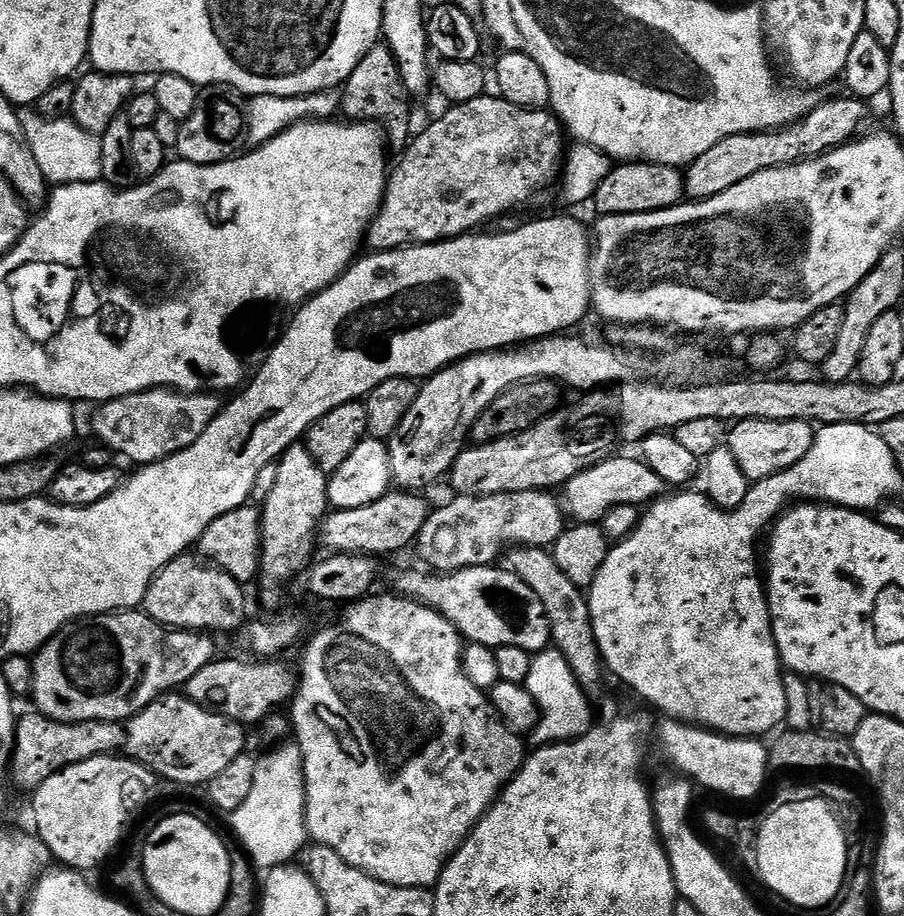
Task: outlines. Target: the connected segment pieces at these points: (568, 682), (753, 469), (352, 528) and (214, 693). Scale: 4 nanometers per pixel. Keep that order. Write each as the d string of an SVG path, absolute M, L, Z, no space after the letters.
M545 650L533 655L526 687L530 690L536 705L540 707L540 721L536 724L536 729L530 733L533 745L547 746L571 742L593 731L593 705L582 690L578 678L574 676L574 670L559 650Z
M737 420L726 436L726 446L738 458L742 472L749 482L770 478L782 470L790 470L794 462L802 462L816 437L813 425L807 420Z
M392 490L378 502L371 503L370 506L356 508L341 508L329 511L324 517L324 523L320 525L318 533L319 539L333 553L354 552L361 555L379 556L378 554L390 554L406 547L410 542L415 543L420 535L422 526L428 521L430 507L427 502L418 497L414 492L402 490Z
M217 658L211 660L190 682L186 685L186 695L196 704L202 704L211 708L213 712L219 712L228 720L235 720L237 724L245 726L263 725L269 716L289 703L296 695L298 676L286 665L280 664L276 658L247 658L248 660L223 660Z

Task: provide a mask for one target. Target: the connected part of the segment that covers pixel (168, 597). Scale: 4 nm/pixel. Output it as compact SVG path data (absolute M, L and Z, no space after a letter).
M185 554L174 558L153 578L146 590L143 612L165 628L186 628L189 632L209 634L232 631L235 633L243 629L246 623L245 589L230 574L221 572L215 566L205 566L193 556Z

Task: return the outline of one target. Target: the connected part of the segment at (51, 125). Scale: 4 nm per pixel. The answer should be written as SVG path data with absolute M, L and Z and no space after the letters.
M35 110L25 111L20 121L26 130L30 150L34 150L38 166L42 166L42 174L46 174L49 185L95 184L101 179L102 150L100 136L97 133L80 128L71 118L47 120Z

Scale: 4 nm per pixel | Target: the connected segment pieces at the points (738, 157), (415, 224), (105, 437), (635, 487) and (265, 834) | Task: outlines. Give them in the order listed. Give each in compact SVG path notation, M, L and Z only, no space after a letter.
M859 98L848 100L828 100L825 104L817 103L811 110L786 128L777 128L770 132L743 132L722 138L718 146L710 146L706 154L687 165L684 172L684 186L687 195L693 201L709 200L730 186L738 186L745 178L758 174L758 170L781 168L787 164L796 164L799 160L810 160L821 156L831 148L840 148L848 141L861 135L864 123L868 120L868 107Z
M485 94L474 98L474 102L465 104L453 104L437 118L433 124L428 124L420 133L411 137L407 148L403 149L400 165L395 165L390 176L388 190L384 193L384 204L380 208L379 214L368 228L366 244L373 253L393 252L396 248L407 248L413 244L436 244L439 240L452 240L456 236L475 233L483 224L488 224L491 220L496 220L499 216L504 216L507 212L512 212L522 204L534 199L539 192L544 192L552 183L557 183L562 172L562 161L566 156L566 143L564 144L565 129L559 119L551 111L544 108L523 108L504 99L500 94Z
M152 388L149 392L135 392L129 396L123 396L117 400L105 400L99 405L96 417L92 420L92 428L101 445L112 449L113 453L125 456L133 460L133 465L143 466L152 464L156 460L164 460L167 456L178 454L184 448L189 448L214 422L214 418L220 412L222 400L219 395L211 392L181 392L175 388Z
M611 456L568 480L562 492L562 504L573 521L595 524L603 521L604 515L614 506L648 506L665 495L665 481L643 459L636 456L636 460L632 456Z
M288 743L273 747L276 749L269 756L261 755L257 759L254 786L246 802L242 802L242 806L230 814L232 828L241 840L237 841L260 870L271 870L295 861L292 859L296 855L297 859L305 851L310 840L304 817L308 805L304 789L304 756L298 743Z

